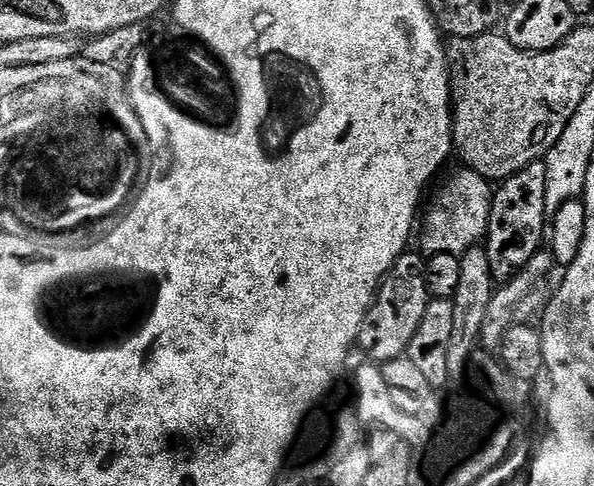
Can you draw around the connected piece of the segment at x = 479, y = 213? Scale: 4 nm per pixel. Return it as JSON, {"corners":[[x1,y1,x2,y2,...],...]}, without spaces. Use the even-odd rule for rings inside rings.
{"corners":[[460,169,437,191,429,212,424,212,425,236,421,243,429,255,451,253,462,256,471,248,478,246,489,233,491,205,493,204,494,184,479,173]]}

